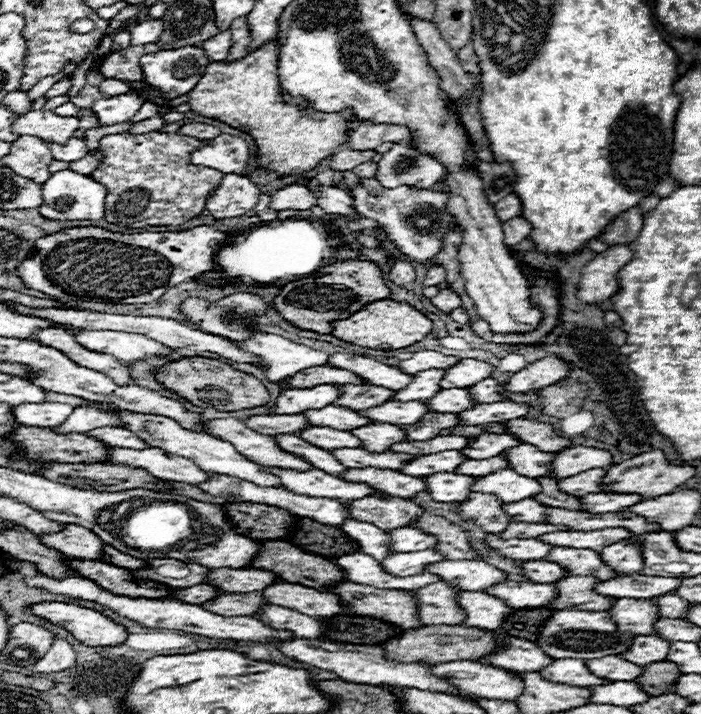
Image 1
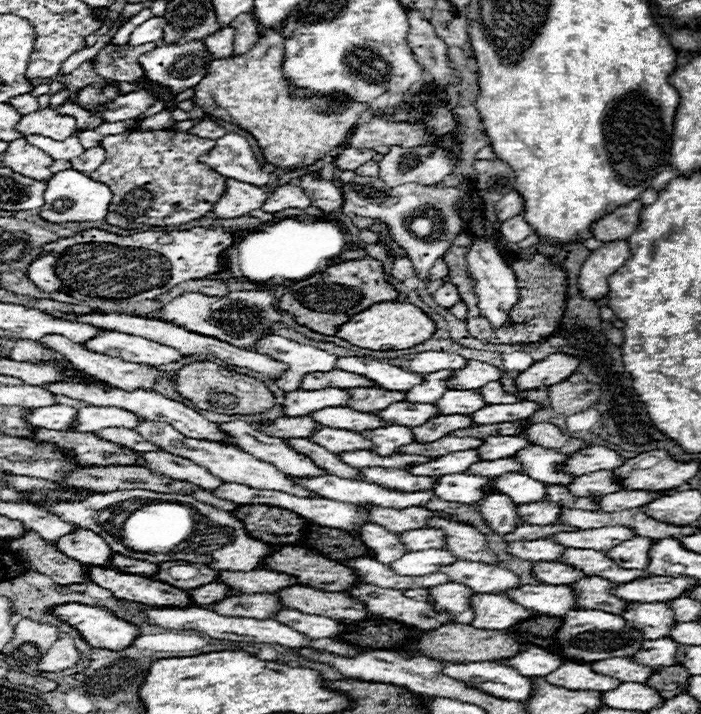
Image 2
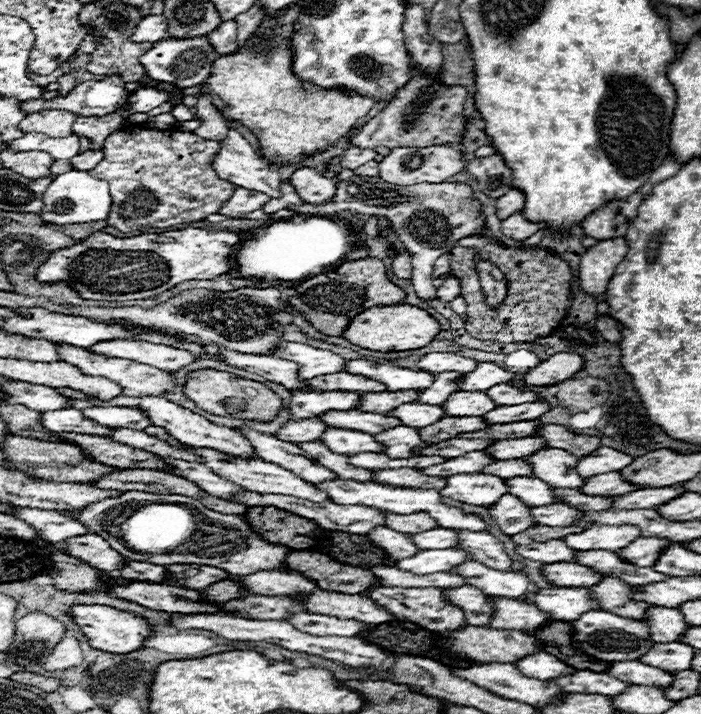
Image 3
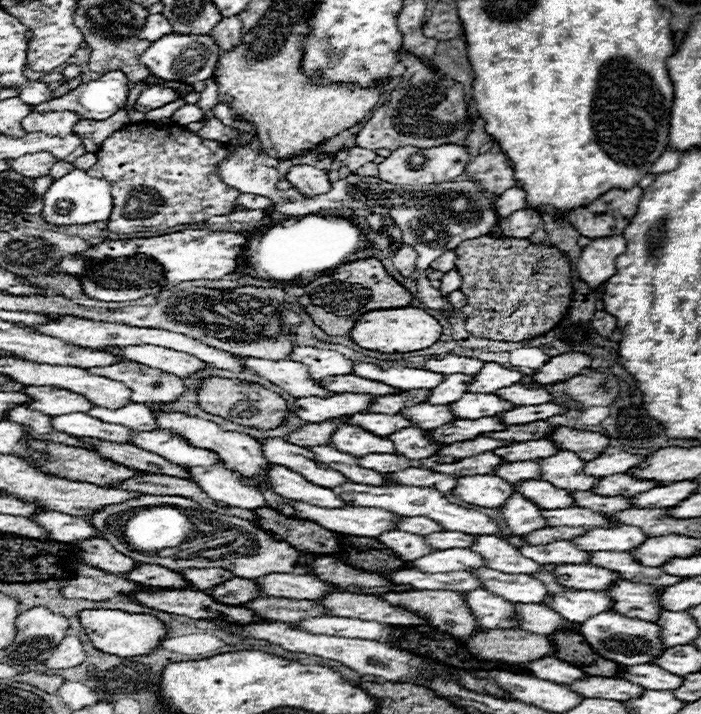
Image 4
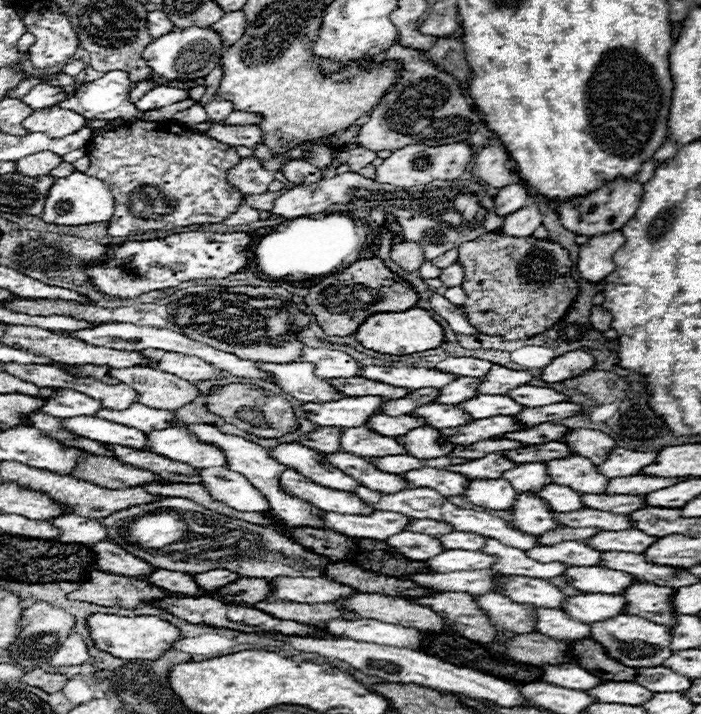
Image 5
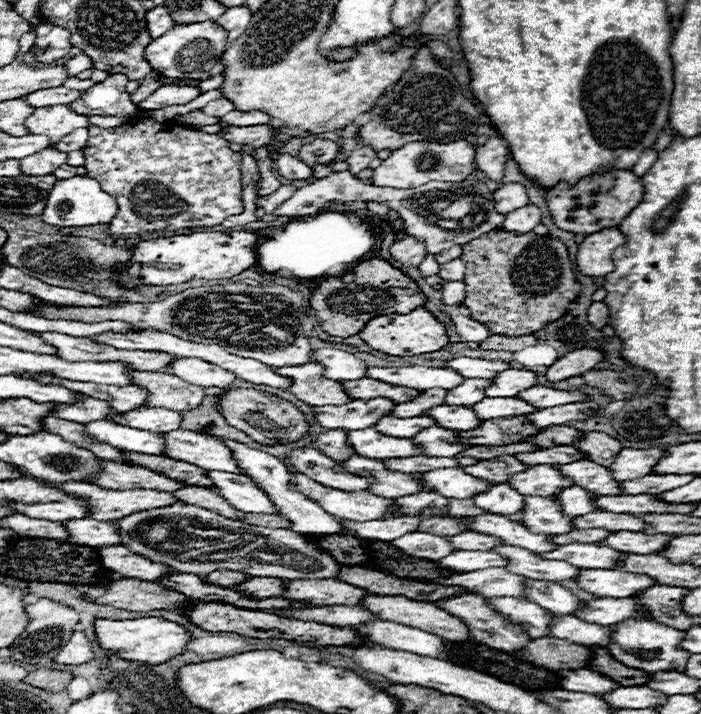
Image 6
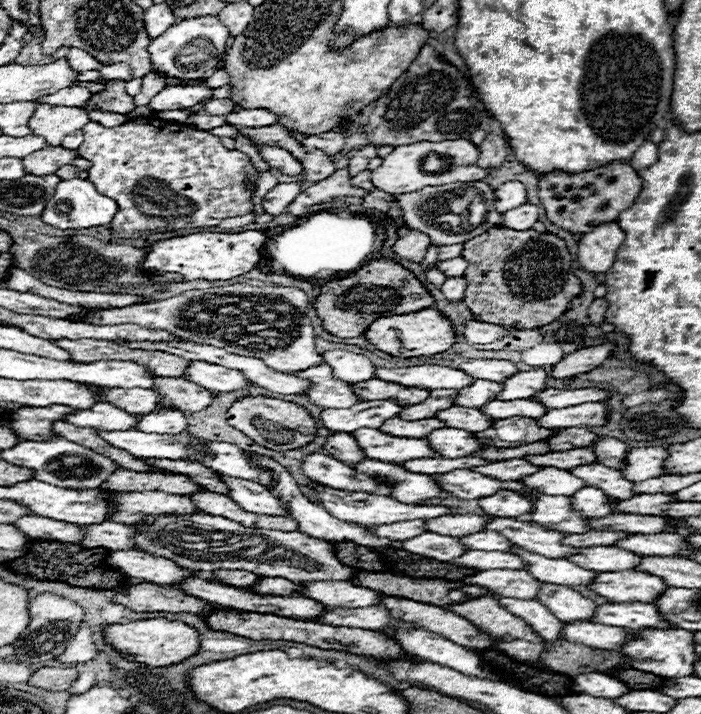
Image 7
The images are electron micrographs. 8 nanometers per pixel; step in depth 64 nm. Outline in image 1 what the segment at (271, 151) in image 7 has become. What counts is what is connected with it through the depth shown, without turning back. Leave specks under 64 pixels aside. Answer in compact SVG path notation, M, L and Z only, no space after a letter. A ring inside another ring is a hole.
M314 186L310 188L316 196L316 206L320 206L326 214L342 214L350 218L358 218L358 214L352 214L352 196L338 186Z

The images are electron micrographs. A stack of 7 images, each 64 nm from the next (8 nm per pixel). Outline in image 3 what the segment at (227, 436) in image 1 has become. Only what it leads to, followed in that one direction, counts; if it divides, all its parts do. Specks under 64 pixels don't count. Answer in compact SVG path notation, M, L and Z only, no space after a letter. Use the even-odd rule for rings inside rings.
M240 430L242 434L246 434L246 438L250 438L252 446L256 446L256 454L264 460L264 462L272 462L278 466L284 466L286 470L292 470L296 474L300 474L300 478L304 478L306 482L326 482L332 478L338 478L332 470L328 470L326 466L316 464L312 458L308 458L304 454L304 450L296 444L284 442L276 436L268 436L268 434L260 434L254 430Z

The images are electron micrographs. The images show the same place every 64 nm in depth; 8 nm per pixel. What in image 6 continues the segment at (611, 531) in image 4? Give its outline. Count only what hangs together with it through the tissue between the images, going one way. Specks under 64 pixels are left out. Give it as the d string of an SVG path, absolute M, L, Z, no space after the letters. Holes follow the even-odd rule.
M616 532L608 536L602 546L612 546L614 550L628 554L656 554L662 552L676 534L644 534L644 532Z

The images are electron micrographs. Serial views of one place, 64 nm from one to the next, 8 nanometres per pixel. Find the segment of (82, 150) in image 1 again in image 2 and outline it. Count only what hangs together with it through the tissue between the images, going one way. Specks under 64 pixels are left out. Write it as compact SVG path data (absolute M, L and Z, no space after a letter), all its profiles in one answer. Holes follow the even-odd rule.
M32 134L26 138L28 144L48 152L54 160L72 160L76 156L80 156L84 152L78 136L70 136L66 138L64 142L58 142L58 140L52 140L52 138L46 138L46 136L40 136L40 134Z

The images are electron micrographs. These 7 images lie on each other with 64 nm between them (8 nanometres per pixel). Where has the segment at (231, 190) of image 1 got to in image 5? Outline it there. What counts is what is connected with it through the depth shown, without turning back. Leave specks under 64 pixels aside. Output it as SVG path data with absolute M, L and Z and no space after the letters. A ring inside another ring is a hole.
M280 190L280 192L266 192L266 194L252 194L252 196L248 196L248 204L250 204L252 208L256 208L256 210L272 212L272 208L274 208L274 200L276 200L278 196L282 196L284 192L288 192L288 190Z

